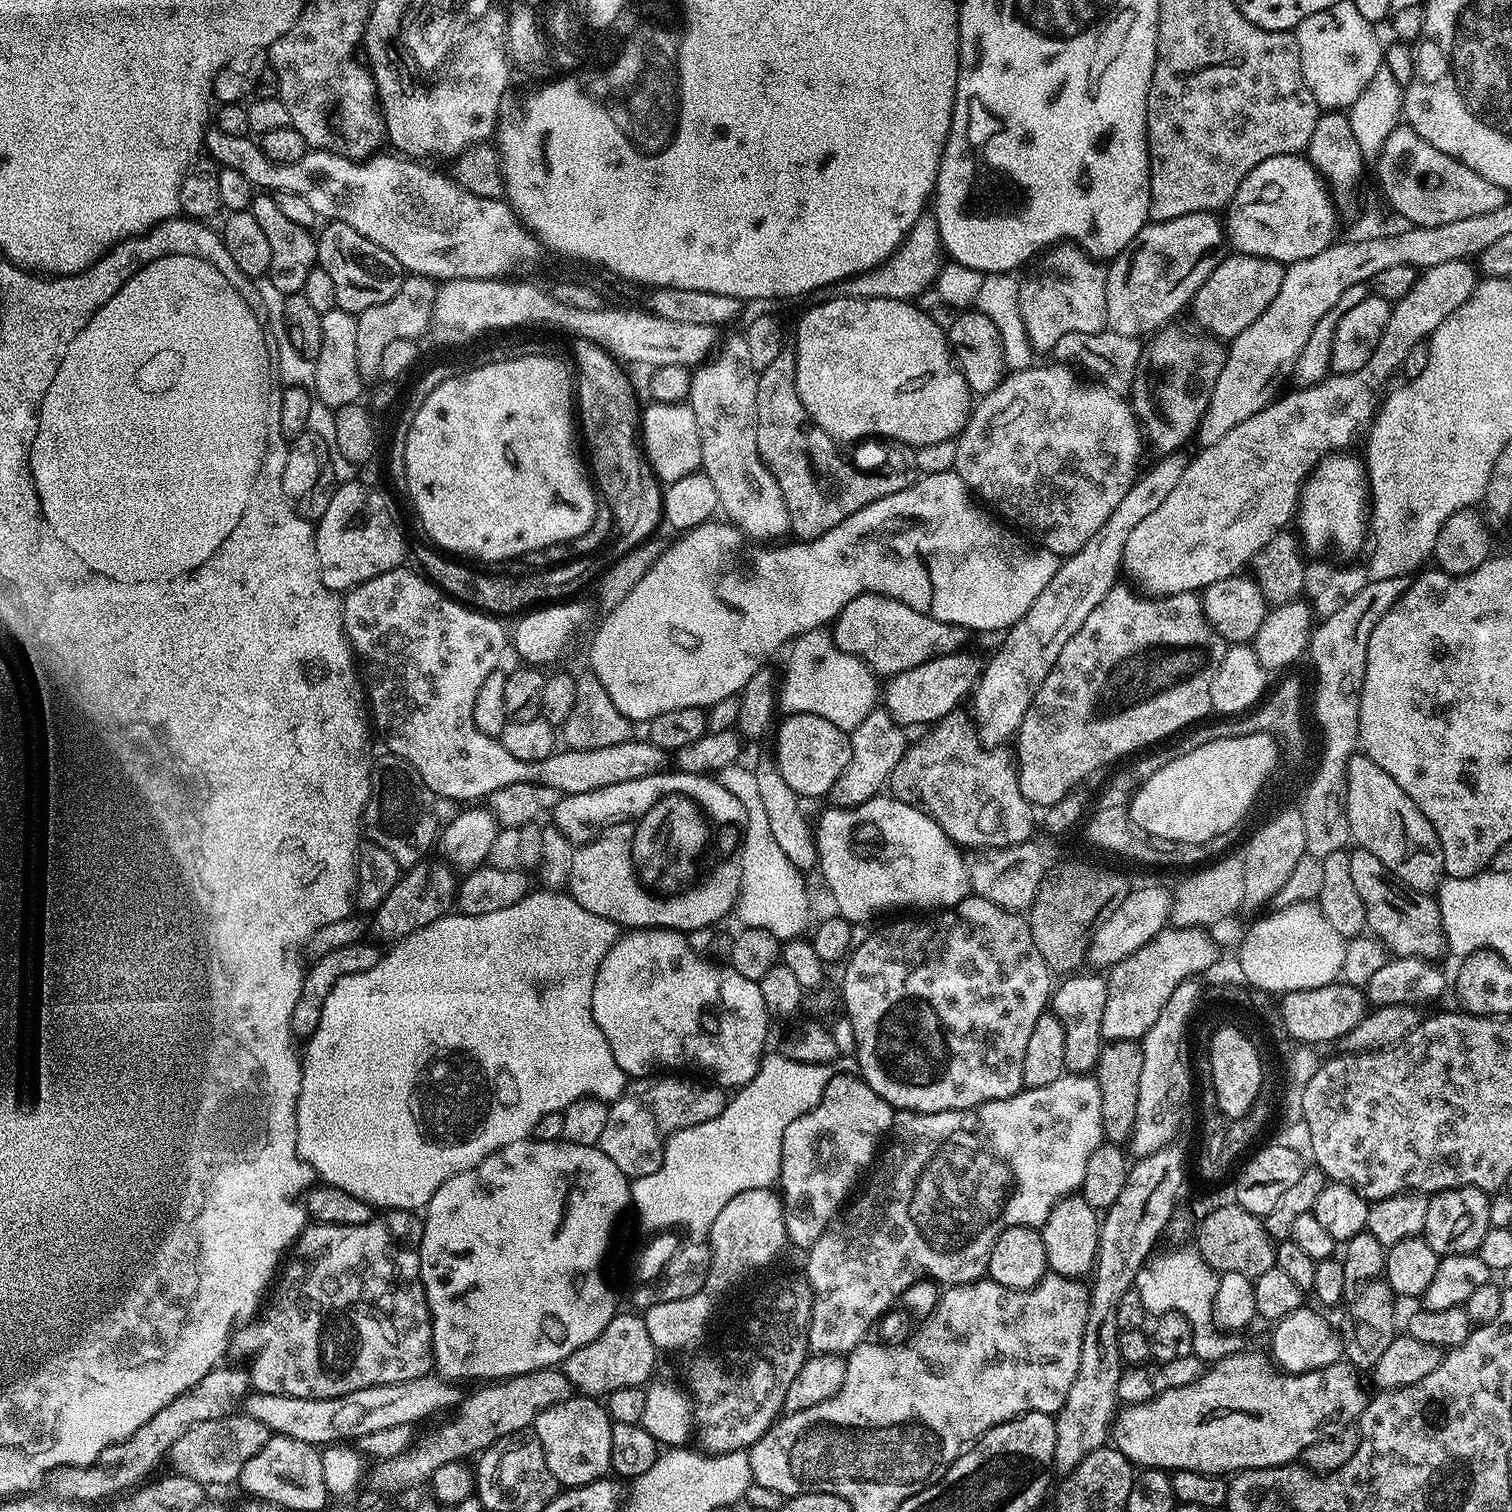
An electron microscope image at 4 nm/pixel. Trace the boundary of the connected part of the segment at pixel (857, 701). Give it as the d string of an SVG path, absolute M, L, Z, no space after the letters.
M831 631L804 632L791 641L787 652L788 669L785 670L784 676L782 672L782 685L778 690L778 704L781 709L785 708L785 713L818 714L818 718L826 718L826 722L834 722L834 726L838 726L843 732L851 733L853 728L860 725L862 718L866 718L877 707L877 677L864 661L840 649L833 640Z

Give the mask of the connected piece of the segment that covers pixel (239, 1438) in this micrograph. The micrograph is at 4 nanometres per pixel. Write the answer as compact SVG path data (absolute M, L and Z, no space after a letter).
M229 1414L210 1422L198 1422L198 1426L190 1426L190 1430L186 1430L186 1434L182 1434L182 1438L178 1438L168 1452L167 1459L172 1460L171 1471L205 1486L239 1481L242 1466L246 1466L246 1462L250 1462L250 1458L262 1450L270 1433L262 1422L245 1414L236 1415Z

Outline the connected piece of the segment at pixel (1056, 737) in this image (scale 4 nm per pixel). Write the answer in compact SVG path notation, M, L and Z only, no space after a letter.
M1112 588L1106 598L1090 610L1074 638L1062 646L1058 662L1054 662L1050 674L1046 674L1046 682L1038 686L1038 694L1034 694L1022 718L1020 731L1014 737L1014 759L1022 794L1033 806L1058 802L1058 798L1083 785L1084 779L1103 764L1128 756L1147 744L1156 744L1167 736L1175 737L1212 712L1210 686L1229 645L1208 625L1199 595L1183 592L1145 598L1128 588Z

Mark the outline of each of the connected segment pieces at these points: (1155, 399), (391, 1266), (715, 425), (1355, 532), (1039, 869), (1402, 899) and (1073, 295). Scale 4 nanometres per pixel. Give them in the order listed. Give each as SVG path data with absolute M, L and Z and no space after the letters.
M1165 326L1159 329L1147 341L1149 344L1143 345L1140 364L1136 367L1136 377L1130 393L1132 411L1141 423L1147 441L1151 447L1153 444L1160 454L1181 451L1185 447L1184 443L1191 436L1193 439L1197 435L1200 419L1206 414L1210 406L1210 398L1214 394L1214 382L1218 382L1218 374L1222 374L1222 366L1228 357L1225 345L1217 337L1200 330L1187 332L1184 328L1172 327L1176 326Z
M384 1210L373 1215L370 1222L358 1226L309 1223L287 1253L286 1259L279 1269L278 1279L275 1281L266 1303L259 1309L258 1315L251 1322L245 1323L248 1325L244 1329L241 1327L230 1340L231 1355L241 1356L244 1360L252 1360L246 1366L251 1387L258 1392L282 1394L294 1398L338 1398L350 1394L354 1390L362 1390L379 1384L393 1384L399 1380L429 1375L434 1368L434 1359L432 1315L428 1309L428 1299L420 1277L419 1251L423 1233L424 1226L421 1217L408 1210Z
M736 334L730 337L725 342L724 349L722 348L723 344L711 359L699 365L691 373L686 397L687 403L691 404L694 410L694 418L698 418L698 430L702 442L702 470L708 475L710 482L714 482L714 490L718 490L719 511L725 512L729 516L727 519L747 539L748 536L752 540L776 540L784 535L787 537L792 527L792 520L788 517L782 490L768 467L761 462L758 454L758 422L756 421L758 374L754 366L750 366L750 353L743 335Z
M1340 450L1329 454L1316 465L1308 474L1298 499L1298 511L1294 516L1294 524L1300 527L1298 540L1303 551L1324 552L1333 544L1344 556L1356 556L1360 547L1365 547L1366 533L1370 528L1370 485L1368 483L1368 469L1365 461L1356 456L1347 456L1348 452Z
M1036 842L1012 844L1009 848L985 848L967 861L968 882L975 895L986 898L1012 912L1023 913L1032 907L1038 886L1044 880L1046 863Z
M1362 847L1355 851L1350 855L1350 875L1358 894L1362 894L1362 906L1366 906L1367 931L1381 940L1393 957L1416 956L1420 960L1439 961L1439 956L1448 952L1448 939L1444 937L1437 897L1393 882L1388 868L1374 854Z
M1061 242L1049 247L1031 268L1032 273L1025 280L1023 278L1019 281L1018 306L1025 334L1037 353L1051 353L1065 334L1094 334L1105 331L1108 323L1108 274L1101 261L1089 256L1075 242Z

